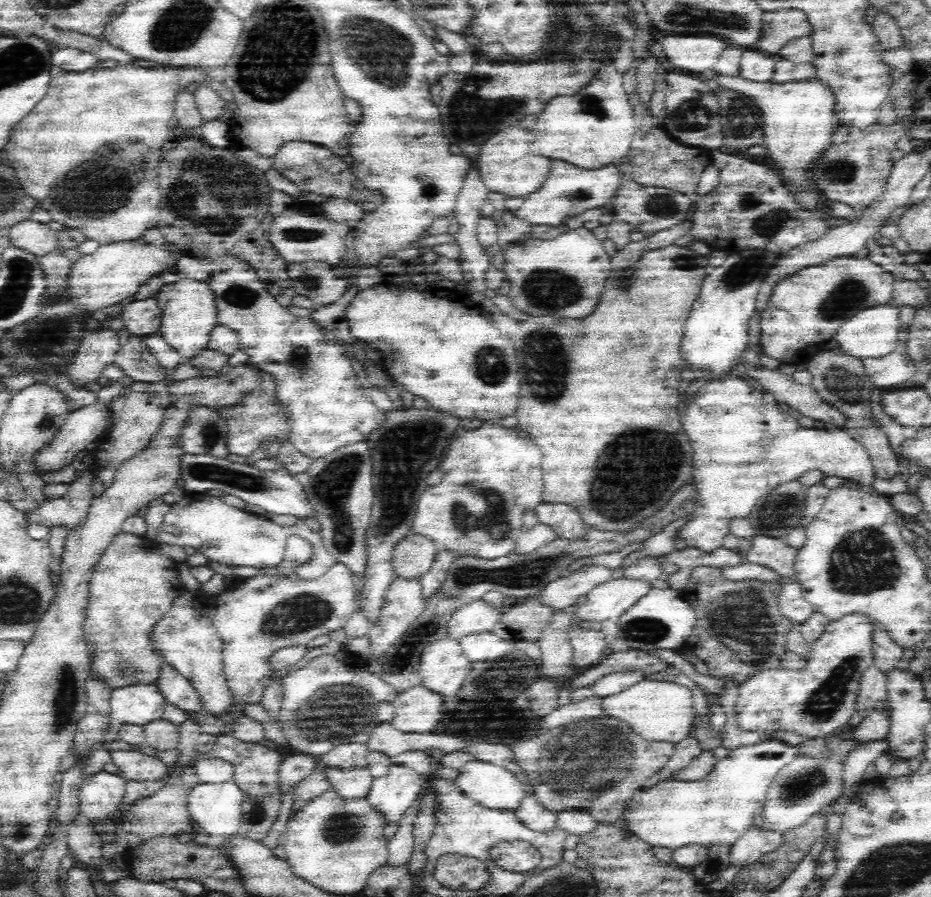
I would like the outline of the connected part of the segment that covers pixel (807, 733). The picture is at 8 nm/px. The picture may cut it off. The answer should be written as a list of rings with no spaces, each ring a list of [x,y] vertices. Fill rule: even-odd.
[[[852,613],[847,614],[845,617],[839,618],[838,620],[831,621],[831,623],[826,627],[826,630],[822,633],[822,636],[818,638],[816,642],[813,642],[810,647],[810,656],[806,656],[806,666],[804,666],[802,671],[794,671],[781,668],[775,670],[762,670],[759,671],[753,678],[746,679],[746,682],[742,682],[739,685],[739,695],[735,703],[735,710],[737,712],[737,723],[742,730],[757,730],[766,738],[774,738],[773,733],[776,730],[790,730],[790,732],[796,732],[800,734],[803,738],[820,737],[825,738],[832,733],[837,733],[838,728],[844,726],[850,720],[850,716],[855,713],[855,706],[857,703],[857,692],[859,689],[859,684],[861,682],[864,672],[867,672],[868,668],[873,665],[874,657],[872,650],[873,634],[878,626],[875,622],[864,613]]]

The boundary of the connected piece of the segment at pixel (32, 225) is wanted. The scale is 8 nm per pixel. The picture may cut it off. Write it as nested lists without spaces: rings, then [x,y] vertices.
[[[26,219],[10,227],[9,239],[10,244],[41,257],[57,247],[56,233],[46,224]]]

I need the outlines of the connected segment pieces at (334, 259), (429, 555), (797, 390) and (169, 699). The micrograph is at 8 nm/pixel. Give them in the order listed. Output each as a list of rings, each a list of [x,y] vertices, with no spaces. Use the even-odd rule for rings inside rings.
[[[290,205],[273,218],[270,226],[270,242],[275,251],[289,264],[306,261],[326,262],[335,268],[346,260],[346,234],[350,227],[346,223],[334,222],[322,212],[294,210]]]
[[[420,534],[406,536],[393,550],[396,576],[419,579],[431,567],[439,547],[430,538]]]
[[[738,362],[736,366],[739,364],[742,364],[741,369],[746,370],[748,376],[756,378],[763,390],[774,394],[774,399],[777,402],[785,403],[790,407],[790,410],[798,411],[801,414],[801,417],[806,416],[824,424],[834,424],[837,429],[844,430],[846,423],[845,419],[847,417],[844,414],[841,414],[834,406],[831,406],[822,398],[819,398],[812,386],[798,384],[792,380],[790,375],[780,373],[777,369],[766,369],[761,365],[757,368],[749,367],[747,364],[741,362]]]
[[[168,663],[161,666],[158,681],[155,683],[161,690],[166,704],[172,704],[194,718],[194,712],[203,709],[201,696],[194,690],[188,678],[180,675]]]

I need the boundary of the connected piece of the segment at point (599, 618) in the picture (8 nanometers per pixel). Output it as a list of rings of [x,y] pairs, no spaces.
[[[614,577],[592,589],[571,609],[571,613],[580,621],[588,620],[600,624],[608,618],[619,618],[650,590],[650,581]]]

